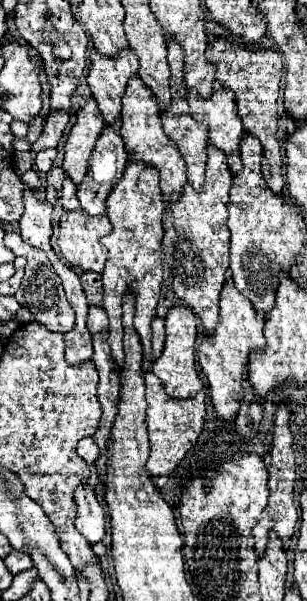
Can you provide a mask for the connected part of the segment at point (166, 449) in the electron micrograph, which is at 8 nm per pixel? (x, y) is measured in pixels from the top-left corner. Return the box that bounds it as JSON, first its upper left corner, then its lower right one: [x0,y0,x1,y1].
[145,371,205,477]

